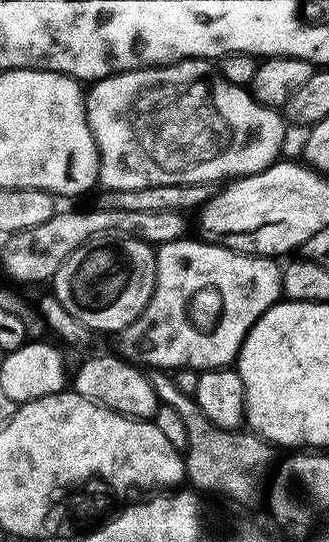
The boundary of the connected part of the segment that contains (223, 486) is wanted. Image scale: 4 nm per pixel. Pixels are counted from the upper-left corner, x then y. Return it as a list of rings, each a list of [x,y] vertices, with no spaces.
[[[150,368],[147,376],[158,402],[172,407],[183,418],[183,427],[187,427],[187,447],[183,451],[183,456],[188,484],[194,490],[201,485],[209,485],[213,491],[217,488],[221,492],[221,497],[225,499],[230,497],[233,501],[251,500],[257,493],[257,484],[260,483],[265,468],[267,473],[274,460],[272,453],[274,450],[270,442],[252,431],[215,427],[215,423],[211,423],[207,415],[203,415],[196,400],[190,394],[179,391],[179,387],[175,387],[172,376],[166,370]]]

